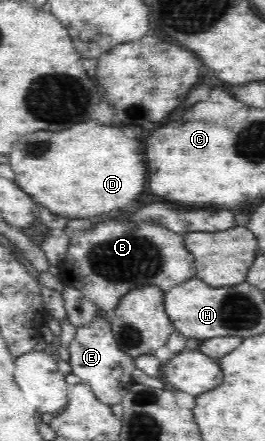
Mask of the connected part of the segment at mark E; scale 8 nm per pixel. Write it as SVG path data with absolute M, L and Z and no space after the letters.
M97 311L88 323L74 325L74 329L73 338L69 341L70 358L68 360L72 373L90 386L99 402L110 408L113 404L119 404L125 391L134 383L131 375L135 369L134 358L118 346L110 329L106 313Z

